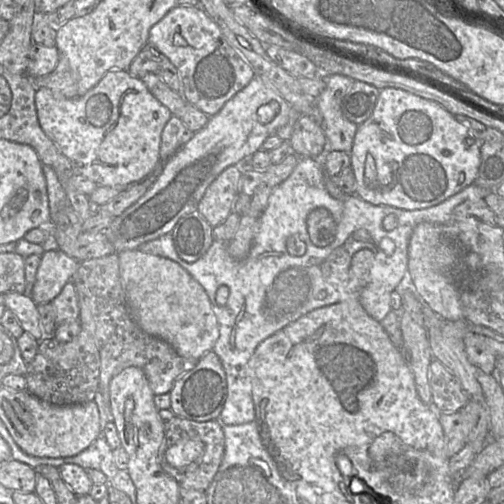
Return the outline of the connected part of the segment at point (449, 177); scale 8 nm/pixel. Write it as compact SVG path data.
M397 88L380 90L372 115L358 125L349 153L357 184L356 195L377 206L418 210L438 205L474 183L481 163L481 141L436 102Z

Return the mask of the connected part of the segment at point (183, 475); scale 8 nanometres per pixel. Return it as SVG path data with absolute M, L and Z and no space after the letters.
M175 417L169 427L165 430L166 447L175 444L182 438L199 439L202 441L204 445L203 454L196 461L181 468L170 466L164 459L163 455L163 461L161 462L162 469L168 475L173 477L179 483L180 487L205 492L213 481L224 455L225 437L223 427L218 420L197 422L194 420Z

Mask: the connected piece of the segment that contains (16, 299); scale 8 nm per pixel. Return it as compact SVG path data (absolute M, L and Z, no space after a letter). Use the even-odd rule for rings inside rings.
M11 292L4 295L5 306L17 317L25 332L31 334L36 340L42 339L42 330L39 326L39 313L37 305L24 293Z

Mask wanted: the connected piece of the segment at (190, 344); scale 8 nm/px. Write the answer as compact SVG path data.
M126 250L117 255L126 304L139 327L169 343L184 358L200 359L212 351L219 338L219 324L201 284L170 259L138 250Z

